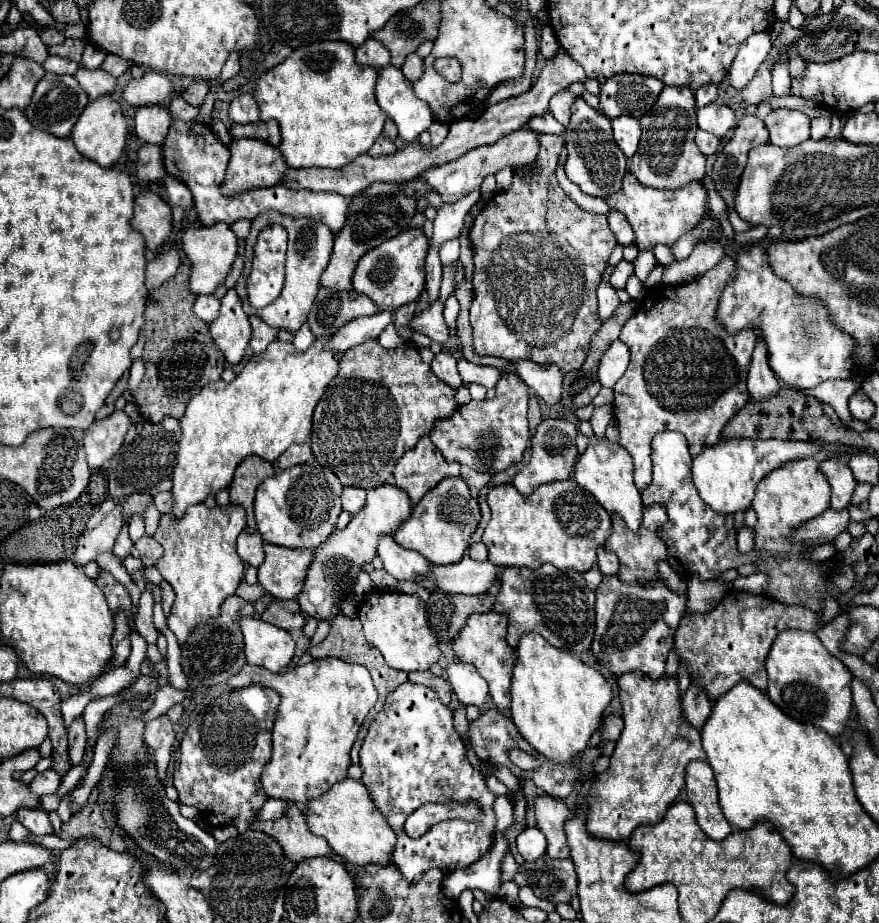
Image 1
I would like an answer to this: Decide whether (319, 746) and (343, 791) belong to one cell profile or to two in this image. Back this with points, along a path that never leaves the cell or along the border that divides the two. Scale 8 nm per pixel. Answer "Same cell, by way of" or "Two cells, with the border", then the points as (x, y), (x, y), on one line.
Two cells, with the border (303, 808), (305, 807), (305, 803), (308, 800), (311, 800), (312, 798), (318, 798), (318, 796), (325, 794), (334, 784), (341, 782), (348, 775)

